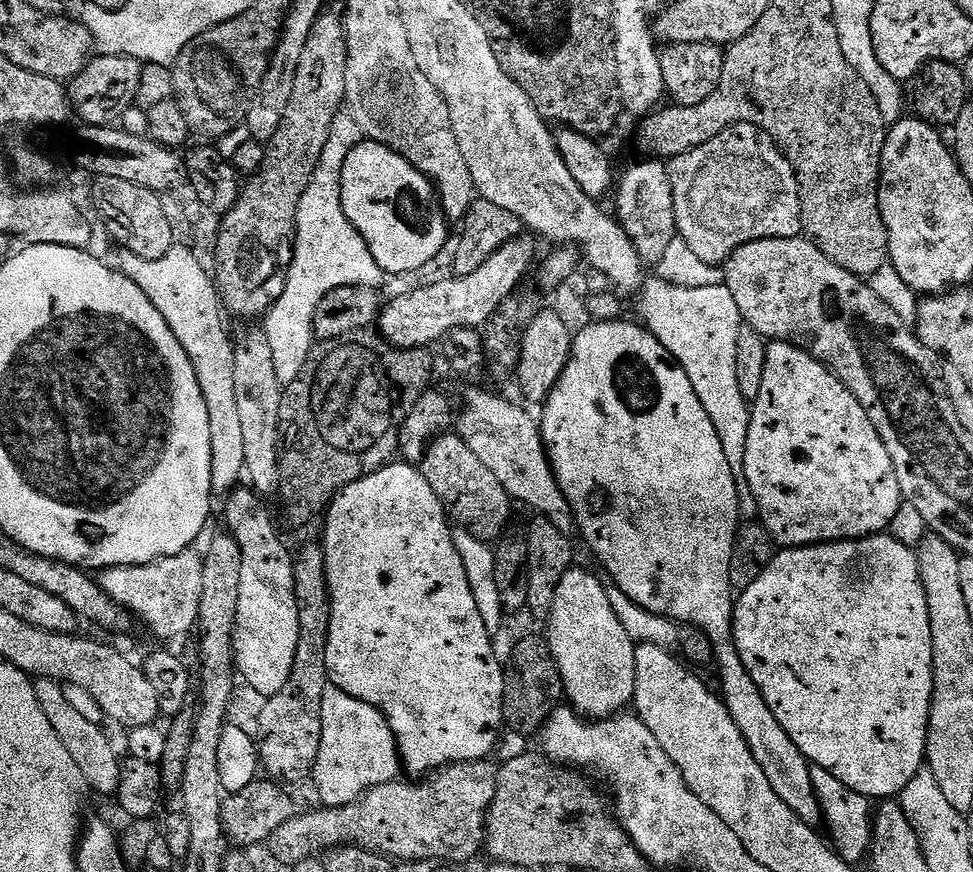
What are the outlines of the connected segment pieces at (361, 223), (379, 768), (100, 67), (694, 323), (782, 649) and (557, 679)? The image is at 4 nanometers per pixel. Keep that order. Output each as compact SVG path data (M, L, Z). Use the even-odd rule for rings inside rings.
M364 138L350 150L340 175L340 197L346 218L362 234L385 274L400 276L426 267L448 240L450 221L434 195L432 181L384 144Z
M331 684L322 696L322 742L312 779L325 807L346 805L376 785L397 779L401 763L396 736L384 713Z
M97 55L67 85L68 99L73 113L84 119L85 125L94 128L106 128L119 125L122 114L128 107L135 105L138 94L138 78L142 78L141 61L129 56Z
M674 239L662 254L660 263L655 265L657 272L664 280L645 279L638 289L640 297L636 300L636 308L640 311L639 319L646 325L648 331L655 334L658 342L670 350L670 354L686 370L686 378L694 386L694 394L698 394L698 402L702 402L706 414L710 414L710 422L714 422L714 430L718 430L718 438L722 441L722 450L726 450L726 459L730 462L730 470L734 470L734 482L738 486L738 506L741 517L752 522L758 513L754 494L750 490L750 482L746 478L744 459L746 458L746 434L750 434L750 401L738 390L738 362L736 347L738 346L738 330L742 323L740 311L734 302L734 294L724 283L723 271L715 264L702 262L690 246L682 239Z
M877 534L865 536L863 540L833 540L830 544L810 544L806 548L784 548L777 551L773 555L772 561L766 566L766 570L762 570L762 574L758 574L758 578L754 578L754 582L750 582L750 586L743 588L735 597L732 609L732 640L736 643L736 649L750 674L750 678L754 678L754 686L758 686L758 690L762 690L762 698L766 698L766 706L770 706L774 718L778 718L782 730L786 730L786 734L790 734L794 746L798 746L798 750L802 750L802 754L815 767L830 770L834 777L845 783L850 790L857 791L858 794L868 797L872 802L883 802L889 798L899 797L904 787L910 782L910 778L914 778L914 774L918 774L920 769L925 767L928 754L928 723L930 722L930 706L932 705L932 691L934 690L934 670L932 669L934 650L932 649L932 635L930 634L930 610L926 606L926 590L922 586L922 578L918 574L918 558L915 551L907 548L901 540L896 540L890 534Z
M524 636L512 648L504 664L504 722L513 732L539 733L549 712L565 699L562 674L547 639Z

